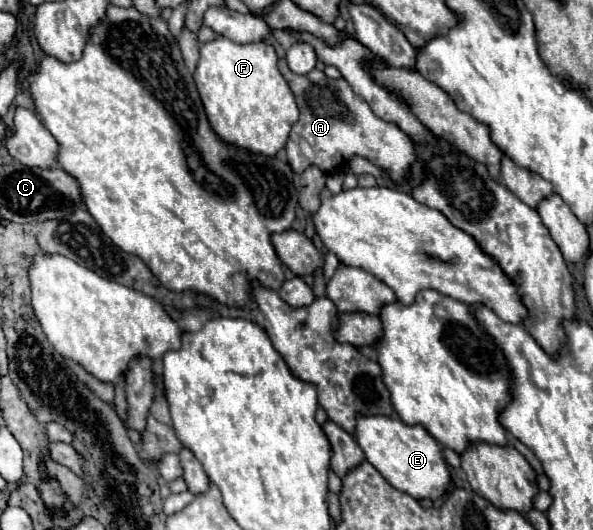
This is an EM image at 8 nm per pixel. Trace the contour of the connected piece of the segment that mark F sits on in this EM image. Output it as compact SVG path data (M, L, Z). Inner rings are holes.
M225 37L207 41L199 49L193 77L207 119L223 141L263 155L275 155L285 145L299 111L289 85L277 69L273 45L267 41L239 45Z

